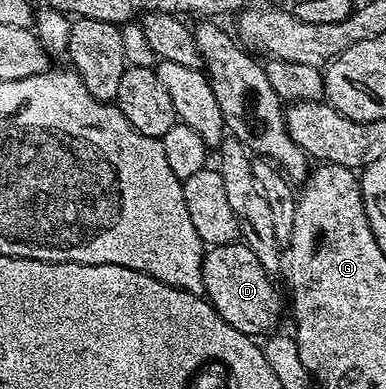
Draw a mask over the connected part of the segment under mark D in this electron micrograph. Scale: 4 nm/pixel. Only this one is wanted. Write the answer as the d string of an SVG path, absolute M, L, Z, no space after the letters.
M237 240L225 246L210 246L204 251L202 260L202 294L209 304L222 316L230 328L238 328L238 332L253 336L268 336L280 322L280 313L285 313L286 302L280 299L276 286L272 283L273 275L262 264L258 264L258 256L250 252L248 245Z

